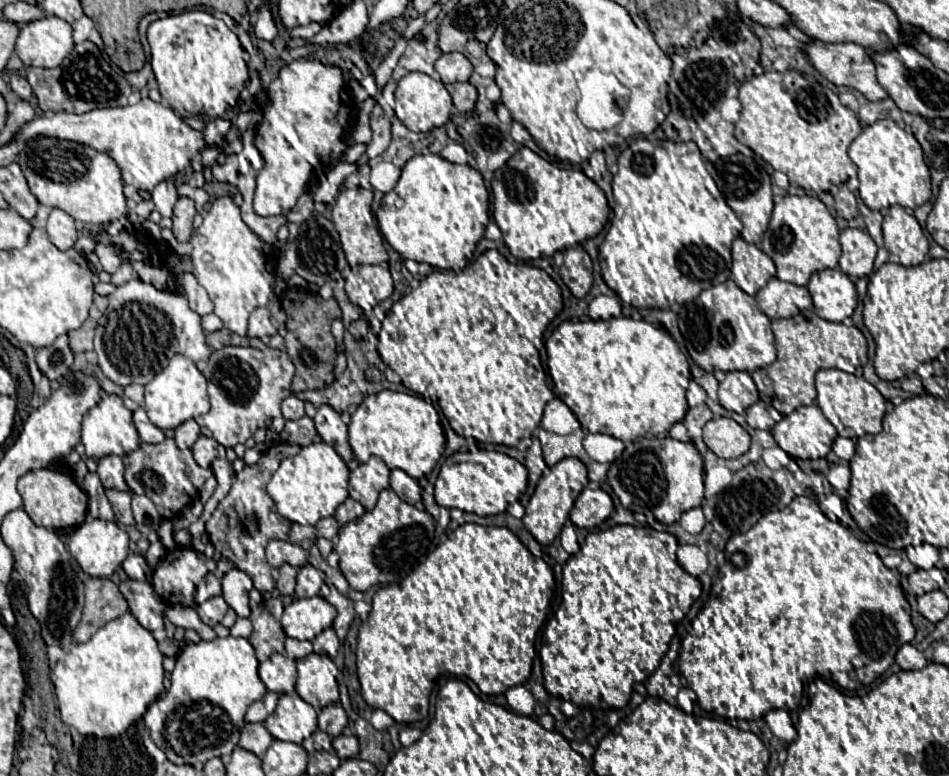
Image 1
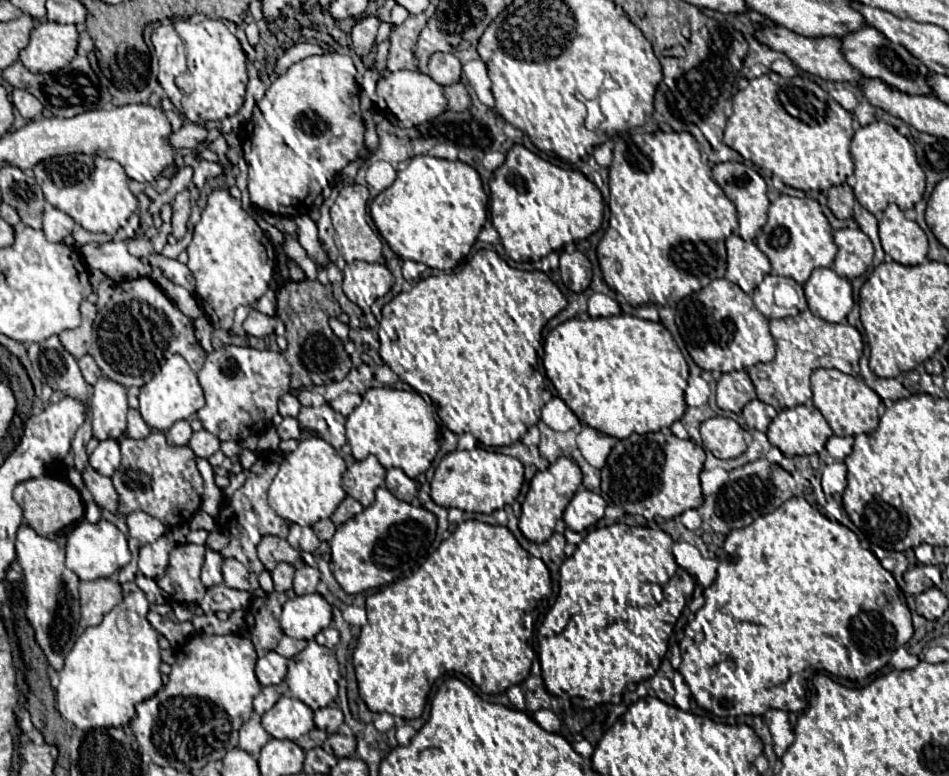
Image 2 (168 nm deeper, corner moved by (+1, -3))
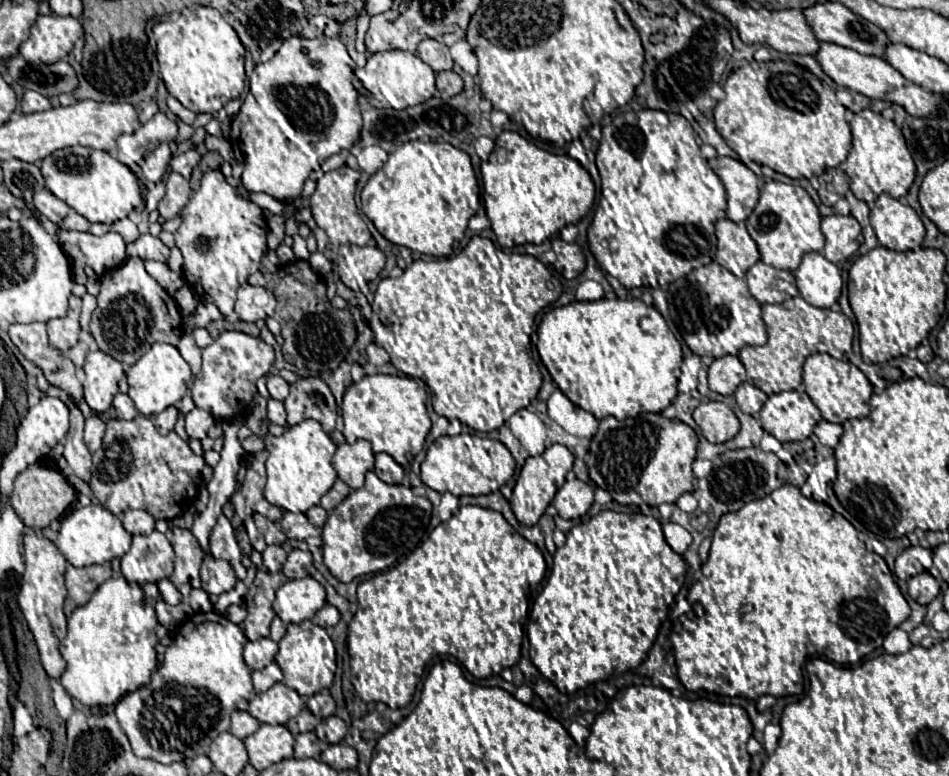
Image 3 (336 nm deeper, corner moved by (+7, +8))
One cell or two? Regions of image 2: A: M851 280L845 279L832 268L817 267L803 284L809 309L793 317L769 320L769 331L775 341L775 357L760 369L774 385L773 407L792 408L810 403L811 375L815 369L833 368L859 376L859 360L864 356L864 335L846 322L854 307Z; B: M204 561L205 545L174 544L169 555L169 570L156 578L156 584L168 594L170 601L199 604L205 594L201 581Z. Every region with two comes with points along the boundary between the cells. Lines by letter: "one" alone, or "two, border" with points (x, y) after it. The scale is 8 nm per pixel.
A: two, border (808, 310), (830, 322), (845, 321)
B: one

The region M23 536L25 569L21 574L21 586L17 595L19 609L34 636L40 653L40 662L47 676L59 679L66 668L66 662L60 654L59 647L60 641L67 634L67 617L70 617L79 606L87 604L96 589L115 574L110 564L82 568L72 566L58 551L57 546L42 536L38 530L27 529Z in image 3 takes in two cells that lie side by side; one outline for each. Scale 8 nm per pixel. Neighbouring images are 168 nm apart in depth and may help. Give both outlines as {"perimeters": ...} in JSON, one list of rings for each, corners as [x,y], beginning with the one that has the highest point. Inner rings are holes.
{"perimeters":[[[[27,529],[23,535],[23,562],[25,569],[21,574],[21,586],[17,601],[21,616],[28,623],[39,650],[40,662],[46,670],[47,676],[59,679],[62,676],[66,662],[60,654],[60,641],[67,634],[67,617],[64,603],[67,597],[65,586],[65,572],[67,560],[58,551],[57,546],[48,538],[42,536],[38,530]]],[[[67,563],[65,572],[67,597],[64,603],[66,617],[70,617],[79,606],[87,604],[96,589],[113,576],[115,574],[110,564],[76,568]]]]}

